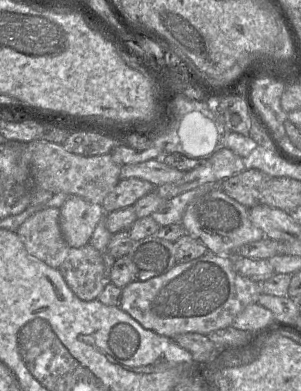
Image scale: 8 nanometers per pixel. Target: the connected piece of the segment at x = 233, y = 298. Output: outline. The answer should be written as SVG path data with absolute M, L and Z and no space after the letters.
M212 252L189 261L176 264L168 272L146 281L133 281L122 288L122 302L119 306L144 328L174 339L184 333L208 335L219 329L231 326L236 316L248 305L257 303L262 293L261 283L239 275L233 267L232 256L219 256Z

